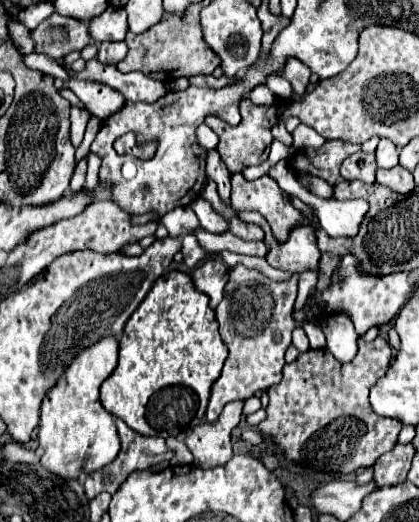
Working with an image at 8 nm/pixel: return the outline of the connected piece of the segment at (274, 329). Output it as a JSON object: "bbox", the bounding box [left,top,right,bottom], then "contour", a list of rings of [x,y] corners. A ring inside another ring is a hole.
{"bbox":[206,265,298,423],"contour":[[[236,265],[230,271],[224,299],[216,307],[220,335],[230,353],[224,363],[222,375],[212,385],[212,395],[206,407],[206,423],[214,423],[226,403],[244,401],[258,389],[268,389],[282,379],[284,353],[292,343],[290,335],[296,327],[292,317],[296,285],[298,275],[292,275],[290,281],[274,283],[262,273],[246,269],[244,265]]]}

